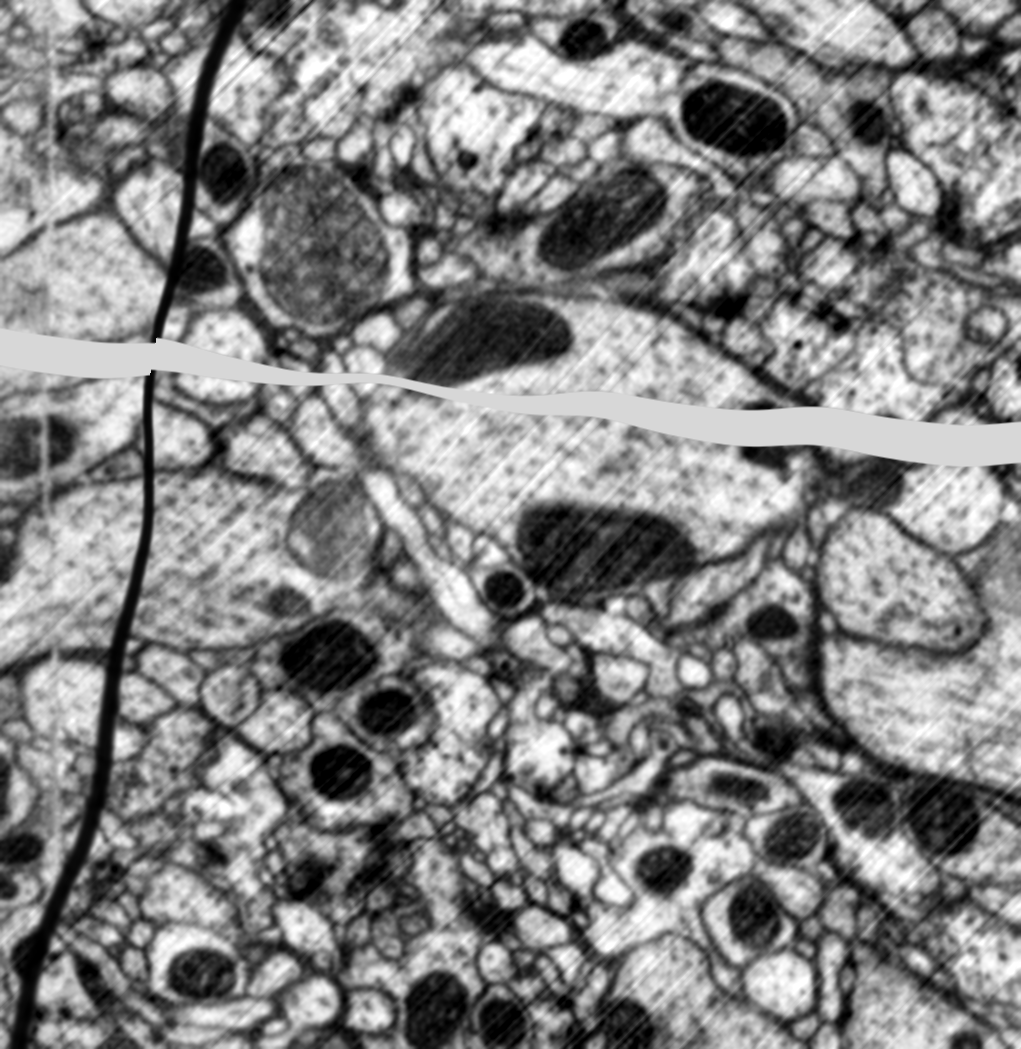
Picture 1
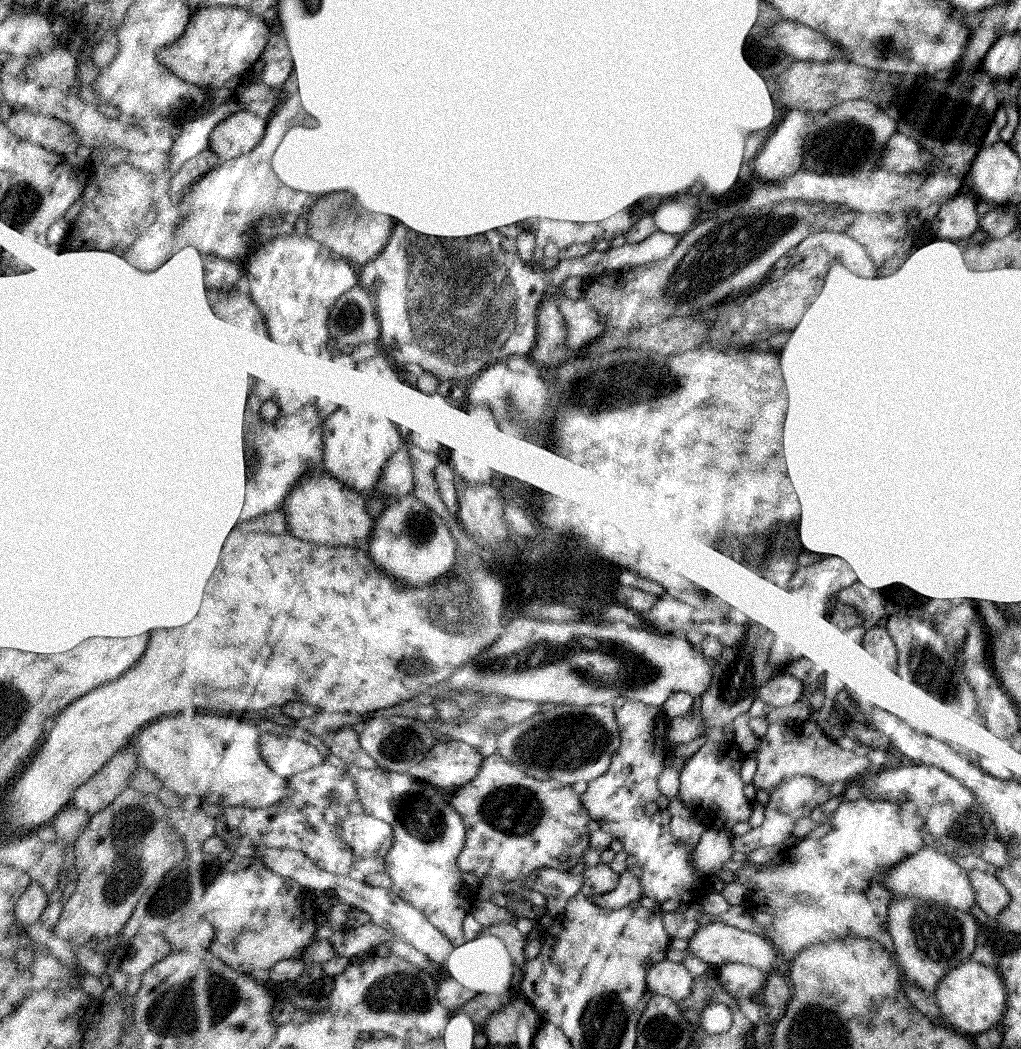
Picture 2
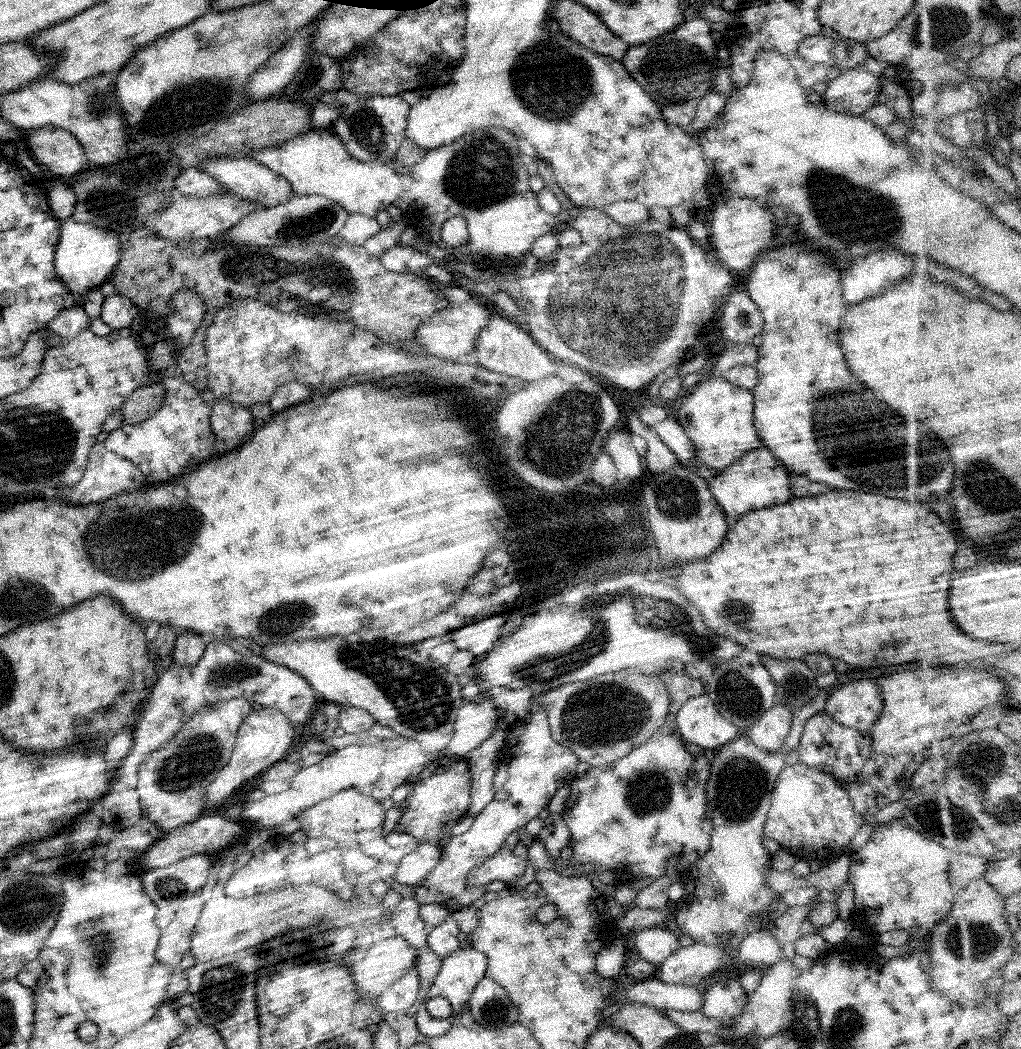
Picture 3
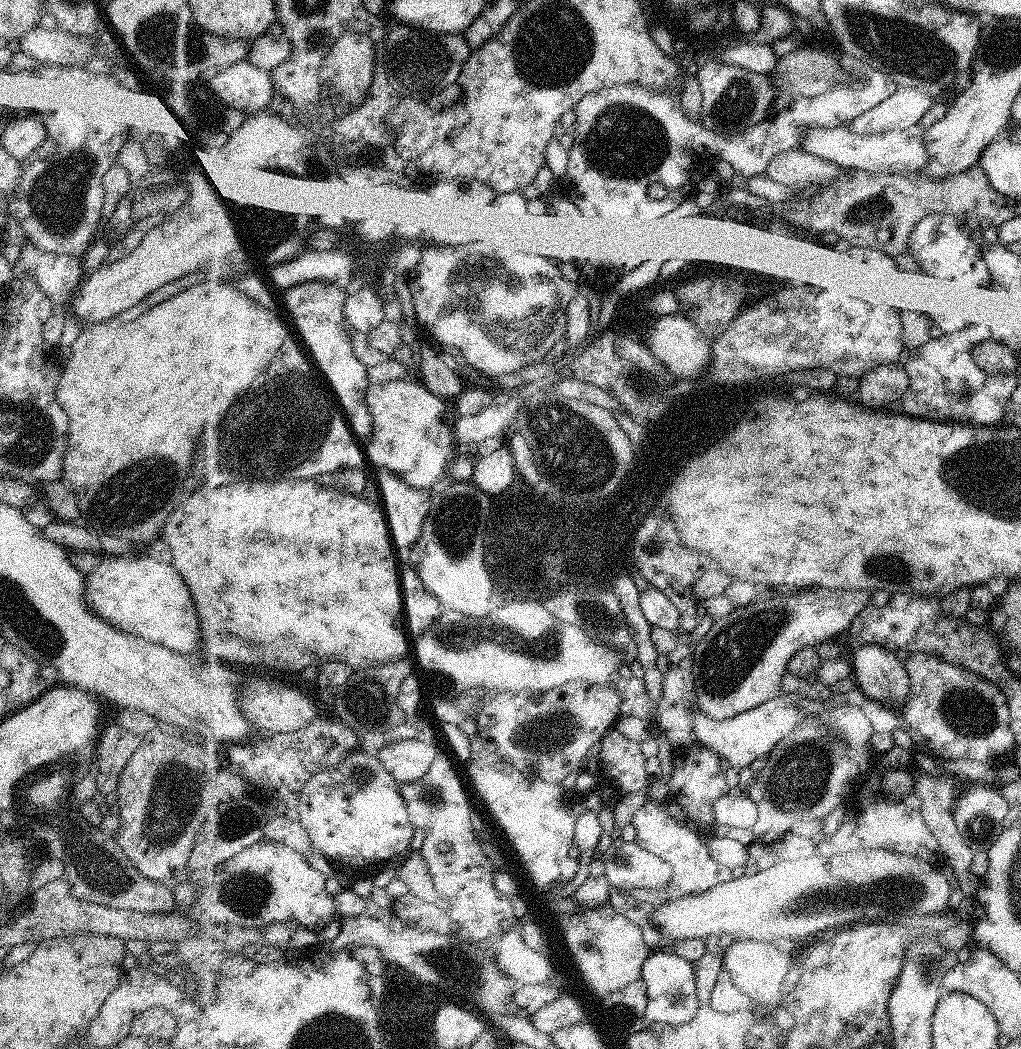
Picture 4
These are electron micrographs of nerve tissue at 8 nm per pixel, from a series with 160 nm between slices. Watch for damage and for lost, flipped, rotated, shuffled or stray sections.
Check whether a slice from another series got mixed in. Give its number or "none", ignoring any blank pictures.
none

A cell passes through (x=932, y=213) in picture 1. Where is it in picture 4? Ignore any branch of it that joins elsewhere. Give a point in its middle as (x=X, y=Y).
(x=1019, y=173)

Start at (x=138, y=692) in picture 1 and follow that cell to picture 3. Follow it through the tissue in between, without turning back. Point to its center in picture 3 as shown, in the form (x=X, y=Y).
(x=855, y=706)

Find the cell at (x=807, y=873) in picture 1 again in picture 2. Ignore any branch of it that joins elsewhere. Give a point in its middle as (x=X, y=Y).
(x=931, y=875)

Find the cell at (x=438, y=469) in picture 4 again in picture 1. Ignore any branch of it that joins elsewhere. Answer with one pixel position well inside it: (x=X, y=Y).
(x=226, y=347)

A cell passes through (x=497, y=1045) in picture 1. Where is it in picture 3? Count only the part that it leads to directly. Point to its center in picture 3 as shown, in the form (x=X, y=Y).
(x=489, y=1006)

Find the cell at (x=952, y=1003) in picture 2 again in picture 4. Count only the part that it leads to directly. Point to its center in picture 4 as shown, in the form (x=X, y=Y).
(x=966, y=1031)

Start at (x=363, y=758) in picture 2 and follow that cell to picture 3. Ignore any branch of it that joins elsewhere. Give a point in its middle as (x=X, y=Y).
(x=769, y=734)

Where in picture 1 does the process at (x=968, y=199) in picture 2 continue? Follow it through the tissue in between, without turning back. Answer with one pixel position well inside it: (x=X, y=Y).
(x=834, y=218)

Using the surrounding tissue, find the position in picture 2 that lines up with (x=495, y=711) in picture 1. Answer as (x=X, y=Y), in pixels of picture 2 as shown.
(x=664, y=732)

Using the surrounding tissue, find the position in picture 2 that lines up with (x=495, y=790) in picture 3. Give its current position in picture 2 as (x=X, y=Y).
(x=664, y=794)

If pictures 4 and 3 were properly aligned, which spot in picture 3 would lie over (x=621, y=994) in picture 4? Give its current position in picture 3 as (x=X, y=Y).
(x=501, y=985)

